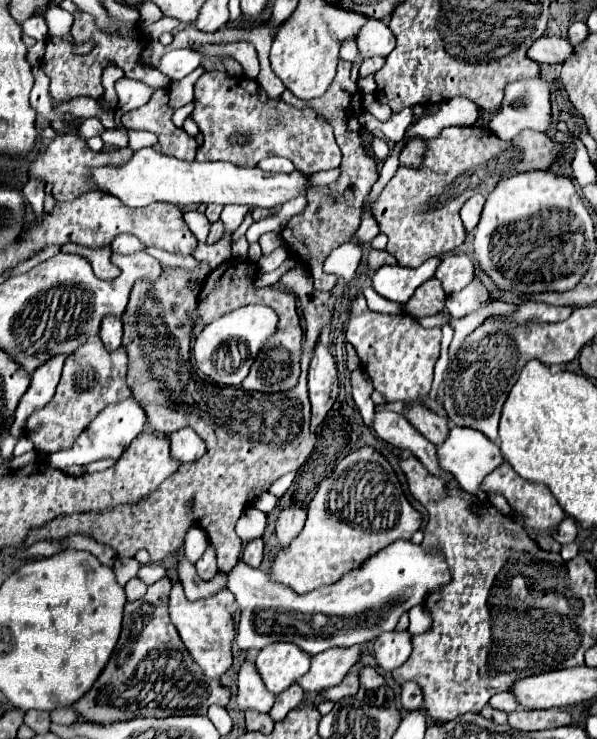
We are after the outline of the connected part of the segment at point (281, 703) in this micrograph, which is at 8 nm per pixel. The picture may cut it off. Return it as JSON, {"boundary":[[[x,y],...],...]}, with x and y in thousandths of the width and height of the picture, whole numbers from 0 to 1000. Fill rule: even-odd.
{"boundary":[[[489,926],[482,934],[476,934],[472,939],[466,939],[466,942],[462,942],[462,950],[459,950],[459,955],[456,955],[456,961],[449,963],[449,966],[456,969],[456,974],[459,974],[459,977],[476,974],[486,961],[492,961],[496,955],[503,955],[506,939],[509,939],[509,936],[503,934],[499,926]]]}

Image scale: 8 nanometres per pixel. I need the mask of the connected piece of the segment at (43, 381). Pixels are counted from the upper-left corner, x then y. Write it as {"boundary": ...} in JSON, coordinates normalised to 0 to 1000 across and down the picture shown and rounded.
{"boundary":[[[107,482],[84,484],[80,490],[74,490],[74,495],[67,495],[67,501],[60,501],[54,506],[50,525],[44,528],[44,533],[37,536],[37,541],[27,552],[27,568],[23,568],[20,582],[17,582],[17,587],[23,593],[34,593],[40,587],[40,574],[44,574],[47,560],[54,560],[54,555],[64,555],[67,549],[77,549],[87,541],[90,528],[94,528],[97,514],[101,514],[107,487],[111,487]]]}

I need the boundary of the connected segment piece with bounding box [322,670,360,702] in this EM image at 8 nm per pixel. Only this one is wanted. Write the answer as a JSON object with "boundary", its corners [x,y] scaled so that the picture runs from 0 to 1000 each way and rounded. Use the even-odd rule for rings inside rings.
{"boundary":[[[590,907],[566,928],[556,928],[556,931],[549,931],[549,934],[543,934],[539,936],[539,942],[546,945],[546,947],[553,947],[553,950],[566,950],[570,945],[580,945],[580,942],[593,942],[596,936],[600,936],[600,928],[603,928],[603,923],[600,923],[600,907]]]}

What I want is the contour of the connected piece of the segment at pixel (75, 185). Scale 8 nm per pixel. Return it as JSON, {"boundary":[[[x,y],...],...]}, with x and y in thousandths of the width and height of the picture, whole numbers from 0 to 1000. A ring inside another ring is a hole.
{"boundary":[[[131,173],[117,176],[117,179],[104,179],[97,181],[84,198],[77,200],[77,206],[64,208],[50,227],[47,227],[47,235],[50,241],[70,241],[74,246],[87,246],[87,263],[97,273],[104,271],[124,271],[131,268],[134,263],[141,260],[151,260],[151,246],[147,246],[147,235],[164,227],[164,225],[174,225],[174,222],[188,222],[188,225],[198,225],[198,222],[208,222],[221,214],[221,203],[171,203],[171,206],[157,206],[147,200],[144,189],[131,181]]]}

